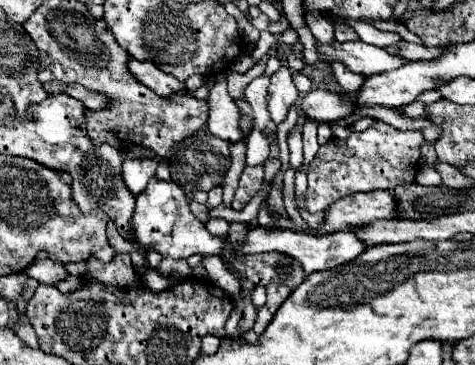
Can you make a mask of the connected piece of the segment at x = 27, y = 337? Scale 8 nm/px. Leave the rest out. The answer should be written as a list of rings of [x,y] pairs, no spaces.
[[[20,317],[18,319],[18,327],[16,327],[16,335],[28,345],[28,347],[32,347],[32,349],[38,349],[38,341],[36,341],[36,333],[34,333],[34,329],[30,327],[30,323],[28,323],[28,319],[26,317]]]

